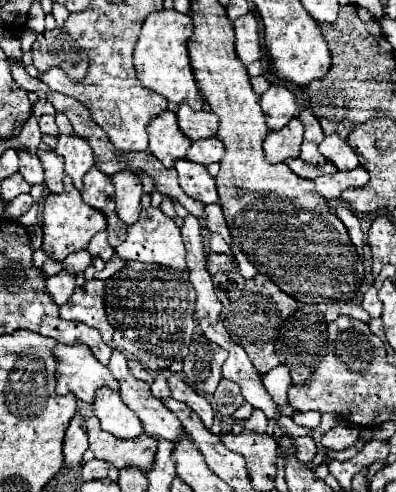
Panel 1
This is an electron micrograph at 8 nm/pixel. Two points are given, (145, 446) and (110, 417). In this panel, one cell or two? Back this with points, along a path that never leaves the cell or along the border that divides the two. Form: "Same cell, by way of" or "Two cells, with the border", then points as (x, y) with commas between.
Two cells, with the border (91, 413), (95, 414), (95, 417), (99, 419), (100, 428), (103, 431), (112, 433), (119, 439), (140, 437), (144, 432)

